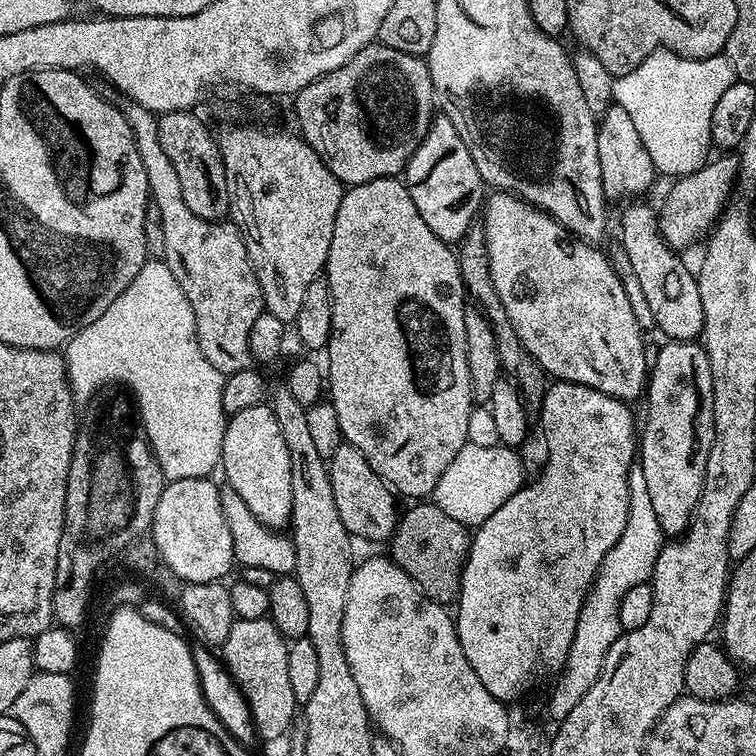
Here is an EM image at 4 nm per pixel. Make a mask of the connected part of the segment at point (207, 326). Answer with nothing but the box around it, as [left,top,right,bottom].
[122,102,266,376]

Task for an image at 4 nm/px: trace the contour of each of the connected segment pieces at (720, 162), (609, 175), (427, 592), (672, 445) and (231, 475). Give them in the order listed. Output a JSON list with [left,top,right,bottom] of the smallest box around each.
[[659,152,740,250],[596,102,658,201],[390,502,471,605],[638,340,714,538],[220,403,291,530]]

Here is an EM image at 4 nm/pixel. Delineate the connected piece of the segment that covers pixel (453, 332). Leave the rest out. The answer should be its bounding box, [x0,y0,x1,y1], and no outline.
[326,176,474,497]

